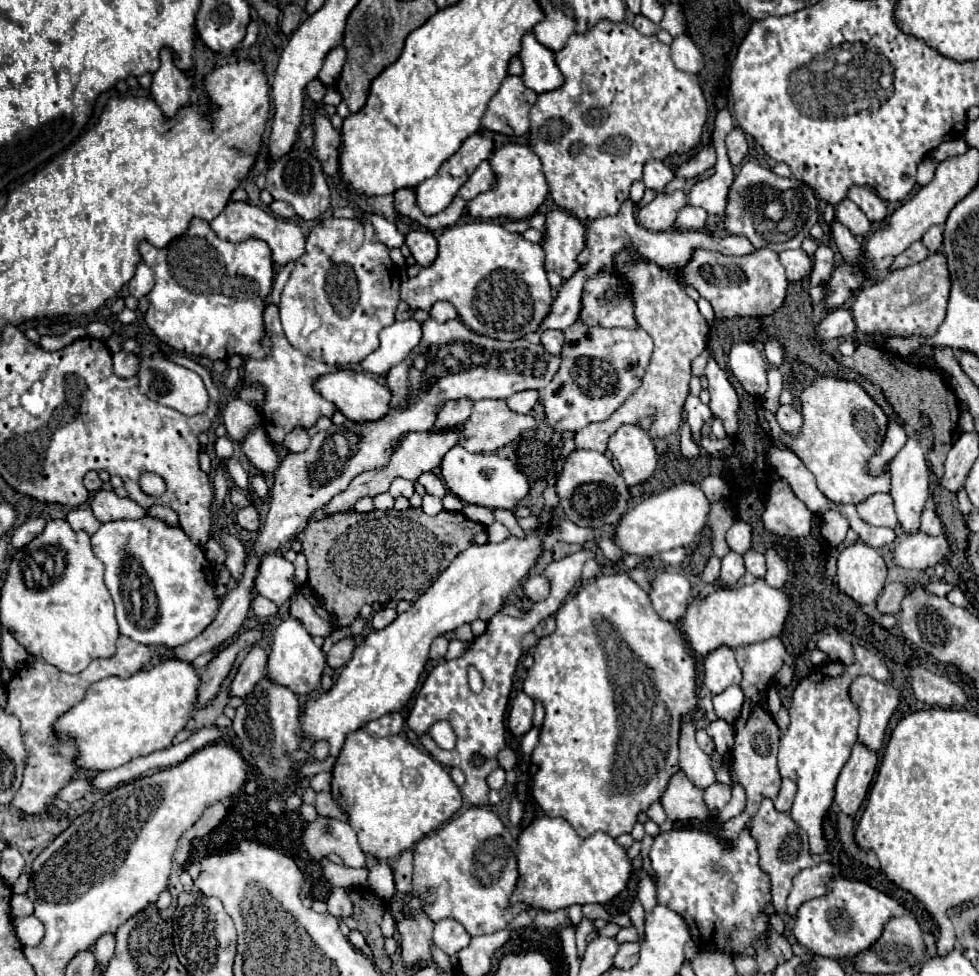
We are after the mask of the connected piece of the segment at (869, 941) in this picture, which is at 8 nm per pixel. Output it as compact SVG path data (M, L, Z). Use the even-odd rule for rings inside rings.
M839 878L831 882L829 894L813 898L799 908L795 916L793 934L797 942L801 946L807 946L809 952L813 954L821 954L833 960L849 960L865 952L865 948L871 948L879 940L885 924L893 916L905 916L905 914L909 914L909 910L895 898L875 890L865 882Z

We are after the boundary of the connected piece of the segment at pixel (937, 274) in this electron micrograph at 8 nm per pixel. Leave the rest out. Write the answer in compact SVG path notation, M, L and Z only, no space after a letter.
M935 252L921 264L889 272L885 280L863 288L853 304L853 318L861 332L869 336L931 336L945 320L945 304L949 302L949 268L945 254Z

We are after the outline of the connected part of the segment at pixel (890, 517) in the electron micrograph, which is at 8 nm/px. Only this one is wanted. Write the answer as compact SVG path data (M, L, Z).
M873 494L857 506L859 516L871 526L897 526L897 516L893 510L893 498L889 494Z

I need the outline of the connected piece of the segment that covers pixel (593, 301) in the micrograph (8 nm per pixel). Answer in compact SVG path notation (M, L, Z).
M605 266L597 276L585 280L579 320L603 328L639 328L637 318L633 316L633 300L629 300L625 284L621 284L617 276L609 276Z

